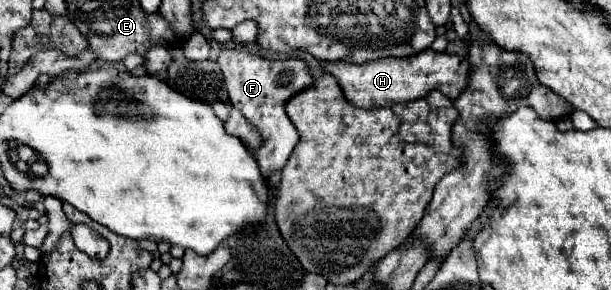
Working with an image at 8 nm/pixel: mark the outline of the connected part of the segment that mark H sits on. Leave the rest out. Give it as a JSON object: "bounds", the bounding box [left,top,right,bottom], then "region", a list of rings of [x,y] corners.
{"bounds":[322,49,468,109],"region":[[[426,49],[422,53],[416,53],[404,59],[368,61],[364,65],[336,61],[336,63],[324,63],[322,67],[326,73],[338,79],[338,85],[344,97],[354,107],[360,107],[360,109],[374,109],[374,107],[386,107],[392,103],[414,101],[414,99],[426,97],[430,91],[436,91],[436,89],[454,101],[460,95],[460,89],[464,89],[464,77],[468,77],[468,65],[464,65],[462,57],[436,53],[432,49]]]}

